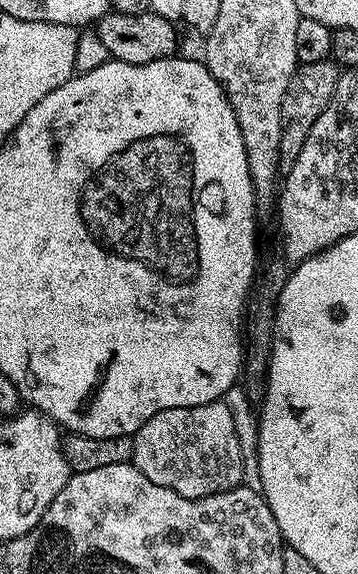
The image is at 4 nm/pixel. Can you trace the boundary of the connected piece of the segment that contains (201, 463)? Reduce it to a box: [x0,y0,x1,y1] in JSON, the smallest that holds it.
[131,401,243,499]

